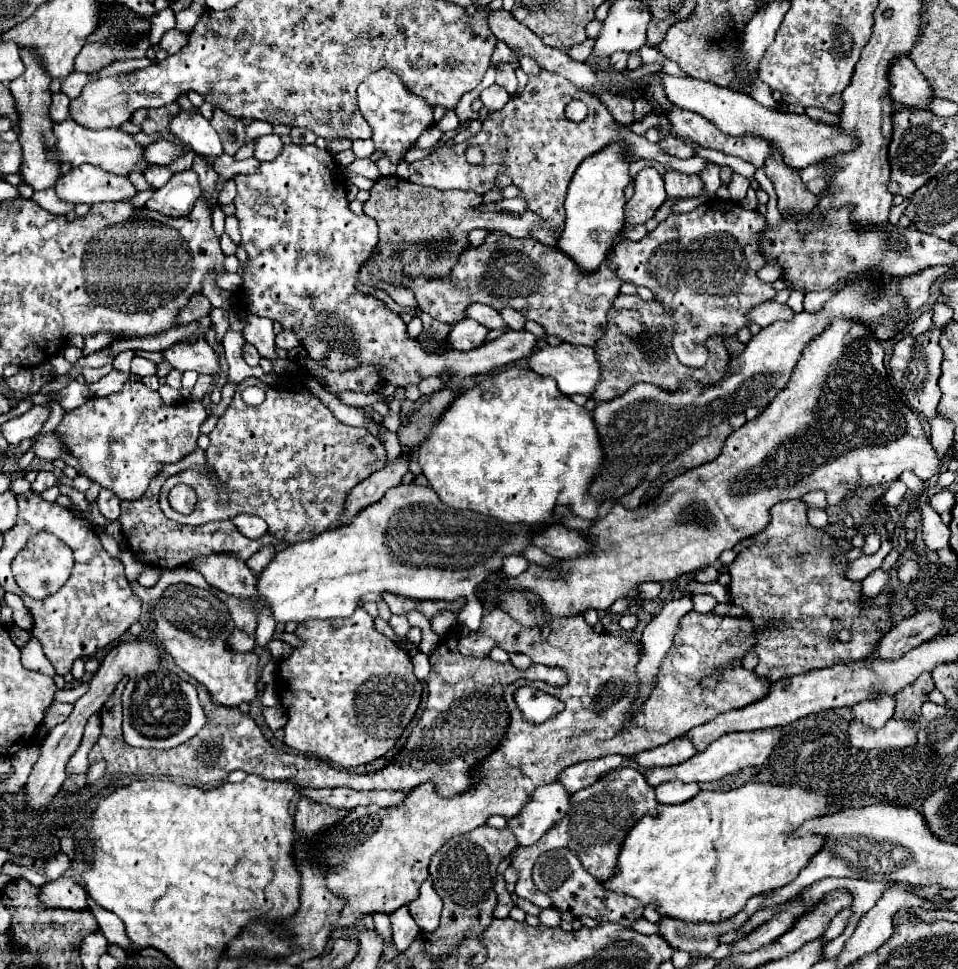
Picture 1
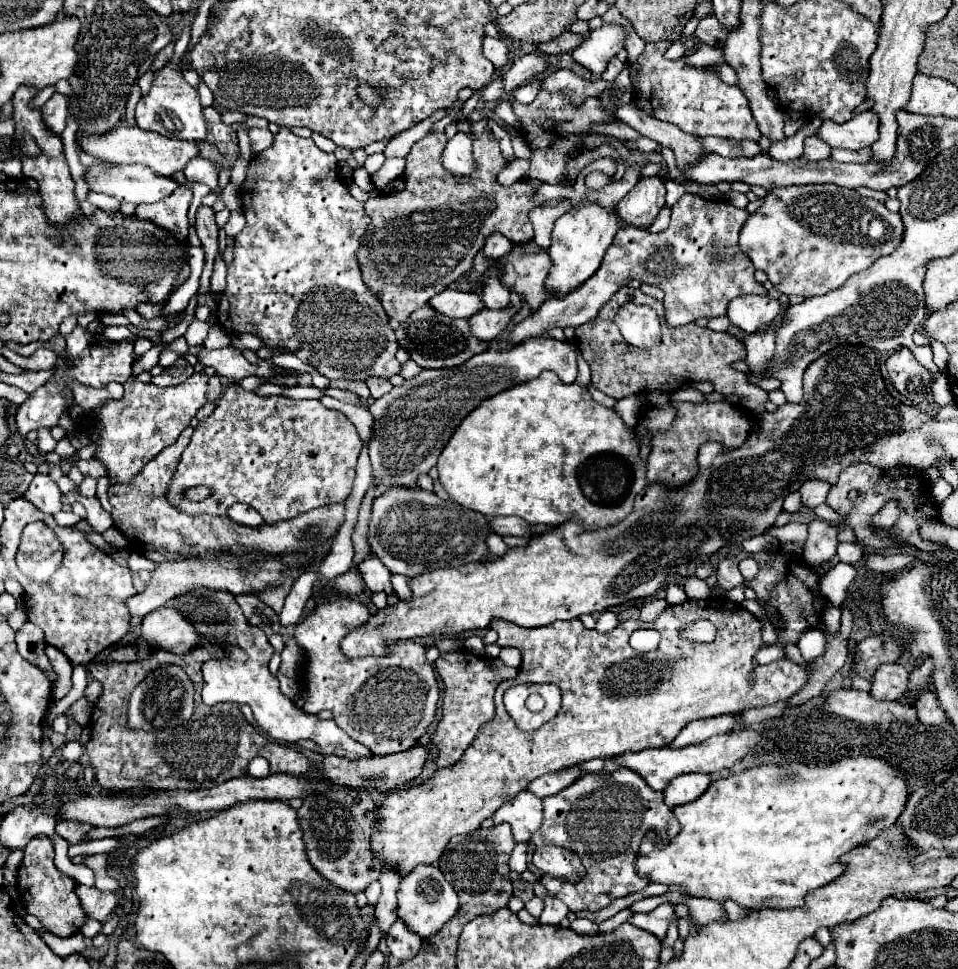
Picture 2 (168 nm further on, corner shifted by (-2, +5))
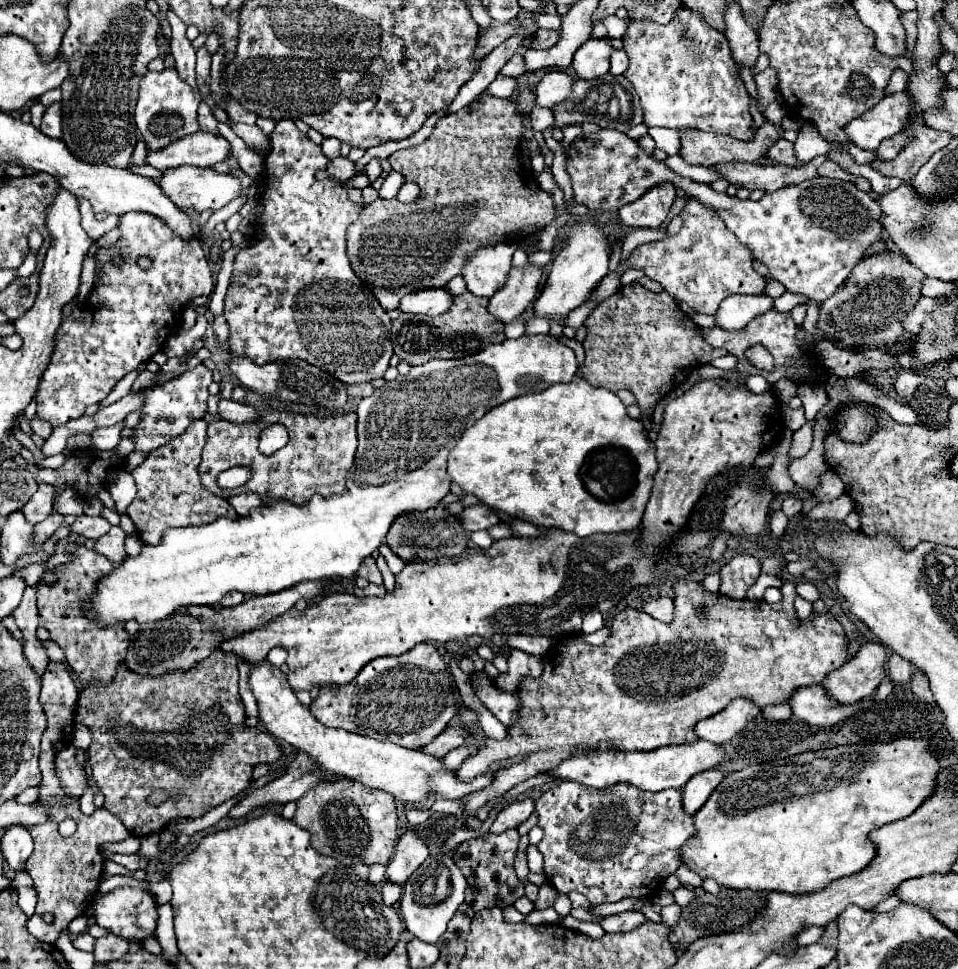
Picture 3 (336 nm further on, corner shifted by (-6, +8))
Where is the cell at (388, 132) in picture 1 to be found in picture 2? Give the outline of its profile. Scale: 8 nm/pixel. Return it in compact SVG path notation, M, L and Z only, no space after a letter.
M362 84L358 86L358 94L360 98L366 102L366 104L372 104L372 106L378 106L382 102L382 92L378 92L378 88L374 88L372 84Z

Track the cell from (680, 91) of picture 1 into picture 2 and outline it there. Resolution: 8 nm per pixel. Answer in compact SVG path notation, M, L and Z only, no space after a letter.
M862 112L842 124L824 120L816 130L816 136L830 148L862 150L878 140L878 118L872 112Z

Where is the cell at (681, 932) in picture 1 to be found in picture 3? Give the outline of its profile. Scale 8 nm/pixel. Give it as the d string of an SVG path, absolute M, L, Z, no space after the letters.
M624 911L624 913L602 919L600 925L606 933L620 933L620 931L624 933L624 931L630 931L630 929L642 925L644 921L646 921L646 917L640 911Z

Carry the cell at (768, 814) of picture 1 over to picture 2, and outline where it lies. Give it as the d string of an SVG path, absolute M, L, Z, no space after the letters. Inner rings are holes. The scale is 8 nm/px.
M854 756L834 762L830 766L758 766L744 770L736 776L722 778L710 784L710 788L694 802L674 808L674 816L680 822L680 832L668 844L658 844L656 832L640 844L636 872L650 882L680 886L692 896L710 898L718 904L732 900L746 910L762 908L794 908L802 904L802 898L844 872L838 862L850 848L876 838L878 828L886 828L896 822L906 804L906 780L886 764L886 760ZM884 816L884 824L872 828L870 820Z

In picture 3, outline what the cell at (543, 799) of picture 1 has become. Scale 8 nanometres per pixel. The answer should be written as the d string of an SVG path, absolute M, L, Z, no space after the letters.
M522 799L522 801L514 801L510 805L506 805L498 817L494 819L492 827L490 827L490 833L502 833L502 831L508 831L512 827L518 827L520 823L524 823L534 811L534 801L532 799Z

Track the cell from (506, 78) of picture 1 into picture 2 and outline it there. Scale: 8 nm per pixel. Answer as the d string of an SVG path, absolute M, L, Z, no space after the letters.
M490 36L484 38L484 56L492 60L496 70L506 70L508 62L508 44L504 40L494 40Z

